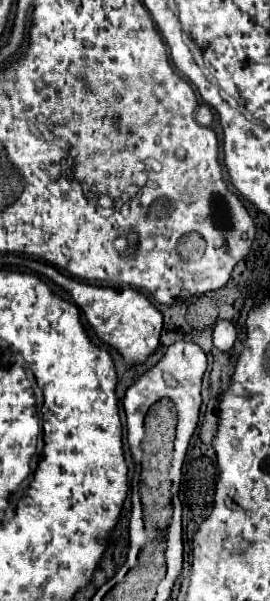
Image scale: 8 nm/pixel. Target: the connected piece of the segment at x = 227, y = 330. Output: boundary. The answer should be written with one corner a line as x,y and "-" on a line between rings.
218,321
214,327
214,347
218,351
228,351
232,349
236,341
236,329
230,321

